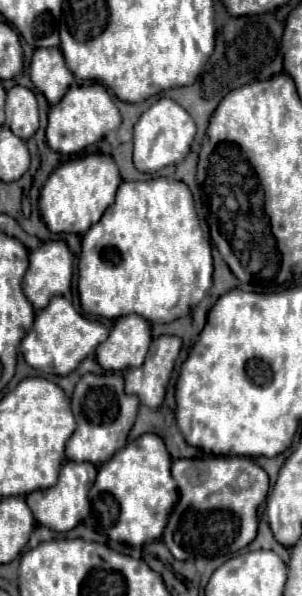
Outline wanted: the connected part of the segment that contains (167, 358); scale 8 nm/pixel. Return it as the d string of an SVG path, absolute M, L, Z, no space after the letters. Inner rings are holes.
M162 335L154 339L142 367L124 371L126 393L138 395L144 405L156 409L164 401L166 385L170 381L180 347L182 339L176 335Z

